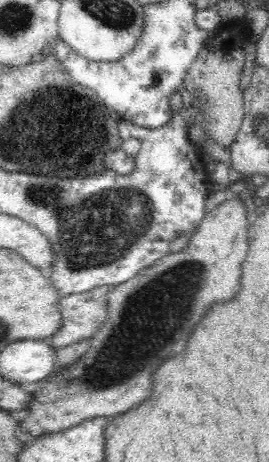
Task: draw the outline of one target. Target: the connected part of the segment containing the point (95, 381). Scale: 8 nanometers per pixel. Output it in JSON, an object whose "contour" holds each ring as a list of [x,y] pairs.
{"contour":[[[229,194],[218,207],[207,212],[207,214],[201,219],[201,222],[199,222],[190,235],[189,246],[187,246],[186,249],[183,248],[183,250],[179,250],[179,252],[175,252],[175,254],[167,254],[163,258],[157,259],[151,266],[145,267],[144,270],[141,270],[137,275],[131,278],[131,280],[124,284],[112,287],[112,290],[109,291],[107,297],[107,320],[104,322],[104,325],[93,334],[93,337],[89,339],[89,348],[86,350],[86,353],[83,354],[81,358],[73,361],[71,366],[63,369],[59,374],[57,374],[57,370],[55,370],[48,377],[45,377],[42,381],[39,381],[36,385],[30,387],[32,395],[30,396],[30,401],[27,403],[26,408],[29,414],[27,414],[25,420],[19,422],[21,430],[23,430],[23,432],[29,432],[31,436],[56,433],[77,426],[85,419],[115,417],[115,414],[123,414],[123,412],[131,410],[133,406],[137,406],[139,402],[143,402],[143,400],[151,394],[151,374],[153,374],[153,370],[155,370],[165,358],[175,356],[175,354],[179,354],[179,352],[185,348],[187,338],[189,338],[189,334],[193,332],[193,326],[203,318],[207,306],[213,304],[213,302],[229,300],[229,298],[233,298],[235,292],[239,290],[241,264],[243,264],[243,260],[245,260],[245,256],[247,256],[248,252],[248,227],[249,224],[247,223],[247,208],[245,207],[245,203],[243,203],[238,196]]]}

